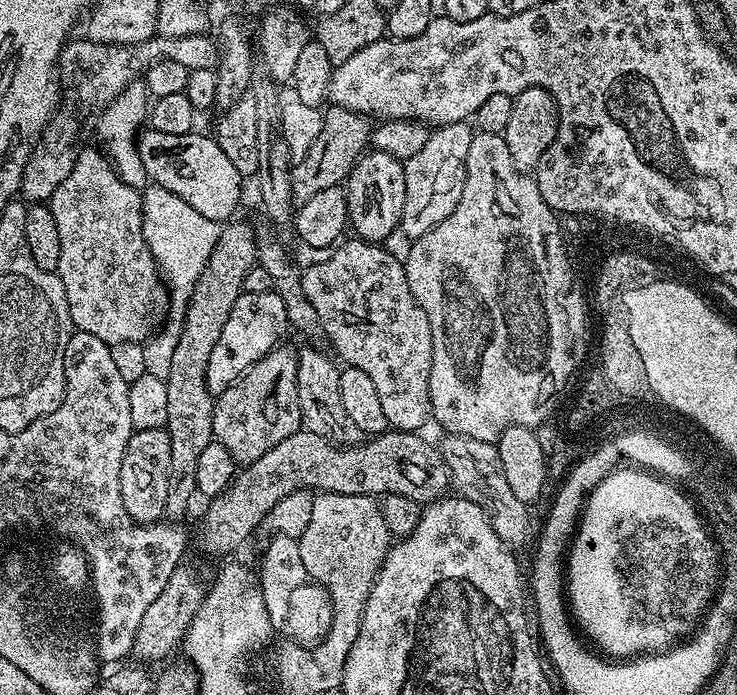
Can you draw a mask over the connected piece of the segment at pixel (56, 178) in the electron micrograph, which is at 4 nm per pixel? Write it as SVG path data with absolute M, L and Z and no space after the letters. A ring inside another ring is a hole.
M159 34L137 44L103 44L87 38L69 39L56 60L58 79L62 95L56 113L48 121L42 133L44 145L37 147L26 162L19 195L32 204L44 204L51 201L54 190L74 170L78 154L93 139L97 131L100 116L130 85L143 77L144 71L159 60L173 60L186 66L189 72L215 68L220 59L217 41L208 34L190 34L170 38Z

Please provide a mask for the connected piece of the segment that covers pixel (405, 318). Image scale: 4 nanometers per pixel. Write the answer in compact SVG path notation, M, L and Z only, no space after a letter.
M351 239L333 247L332 256L326 258L326 262L303 269L300 285L310 306L314 306L324 333L328 335L329 345L334 352L336 348L335 355L345 365L354 360L353 367L365 371L373 379L389 427L400 432L421 431L420 428L429 423L432 412L429 396L432 335L426 310L422 310L414 294L410 294L410 282L406 282L401 261L394 259L379 243Z

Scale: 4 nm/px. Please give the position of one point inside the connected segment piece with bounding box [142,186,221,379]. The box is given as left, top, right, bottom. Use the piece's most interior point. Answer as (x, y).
(181, 240)

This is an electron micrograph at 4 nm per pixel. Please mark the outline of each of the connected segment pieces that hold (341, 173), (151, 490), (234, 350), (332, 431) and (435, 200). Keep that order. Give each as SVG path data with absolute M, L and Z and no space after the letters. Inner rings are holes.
M337 104L325 107L323 114L322 130L318 130L314 146L310 146L308 156L302 158L302 162L295 164L292 169L292 198L296 202L314 198L318 190L330 190L330 186L343 185L372 139L374 124L369 117L354 110L346 110Z
M167 427L138 428L133 431L130 442L126 446L126 454L122 454L122 506L126 506L126 514L139 524L155 524L165 519L166 490L170 490L170 438Z
M275 290L266 294L241 292L238 302L234 302L234 310L230 310L230 318L226 318L226 326L222 326L222 338L218 338L218 342L214 342L214 350L210 350L206 386L213 397L222 395L243 372L254 366L254 362L277 347L283 341L280 339L284 331L289 331L289 328L288 311Z
M304 346L304 349L296 352L296 397L301 425L307 431L326 438L331 444L355 446L361 443L362 433L346 415L346 410L342 410L338 394L339 377L337 361L328 352L320 352L311 346Z
M468 122L437 127L429 135L426 146L422 146L422 150L414 154L414 158L403 161L406 174L406 203L402 205L399 228L406 235L415 238L426 234L434 230L438 222L454 214L454 206L458 206L458 198L462 198L466 153L470 150L473 135L473 125Z

